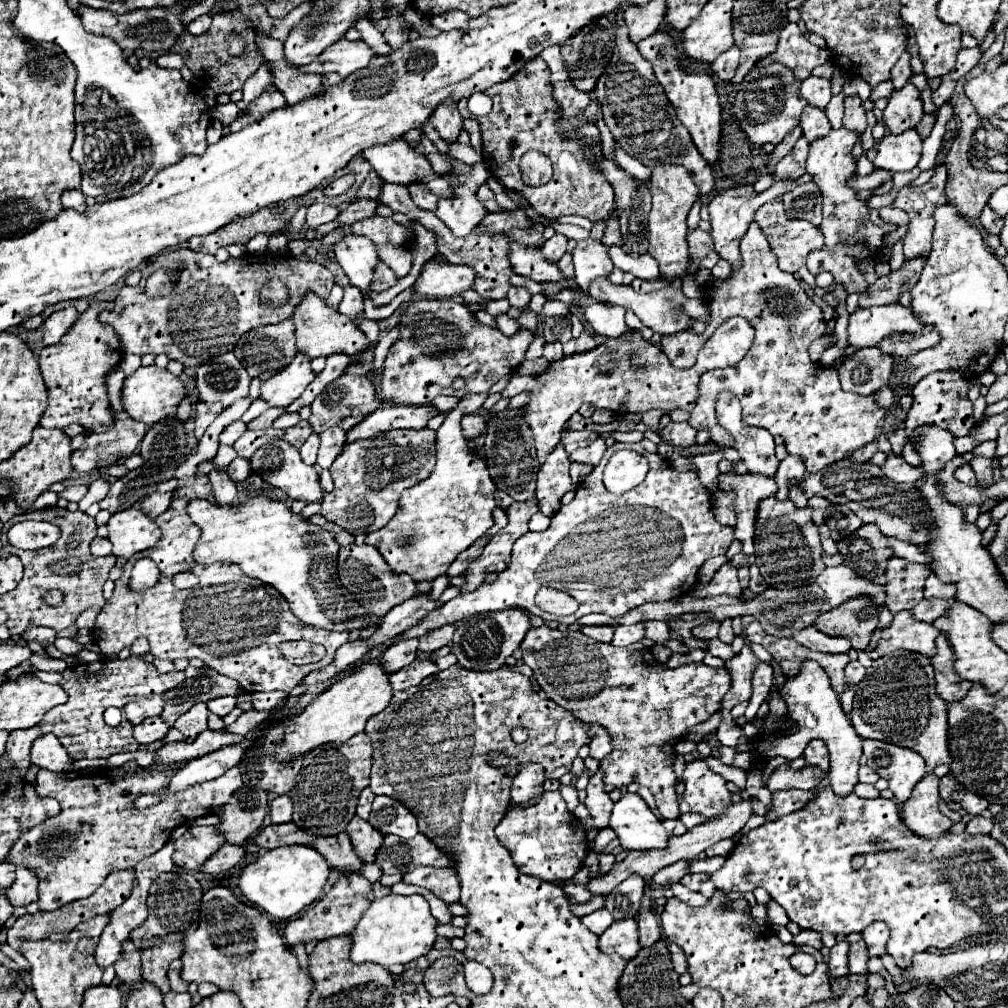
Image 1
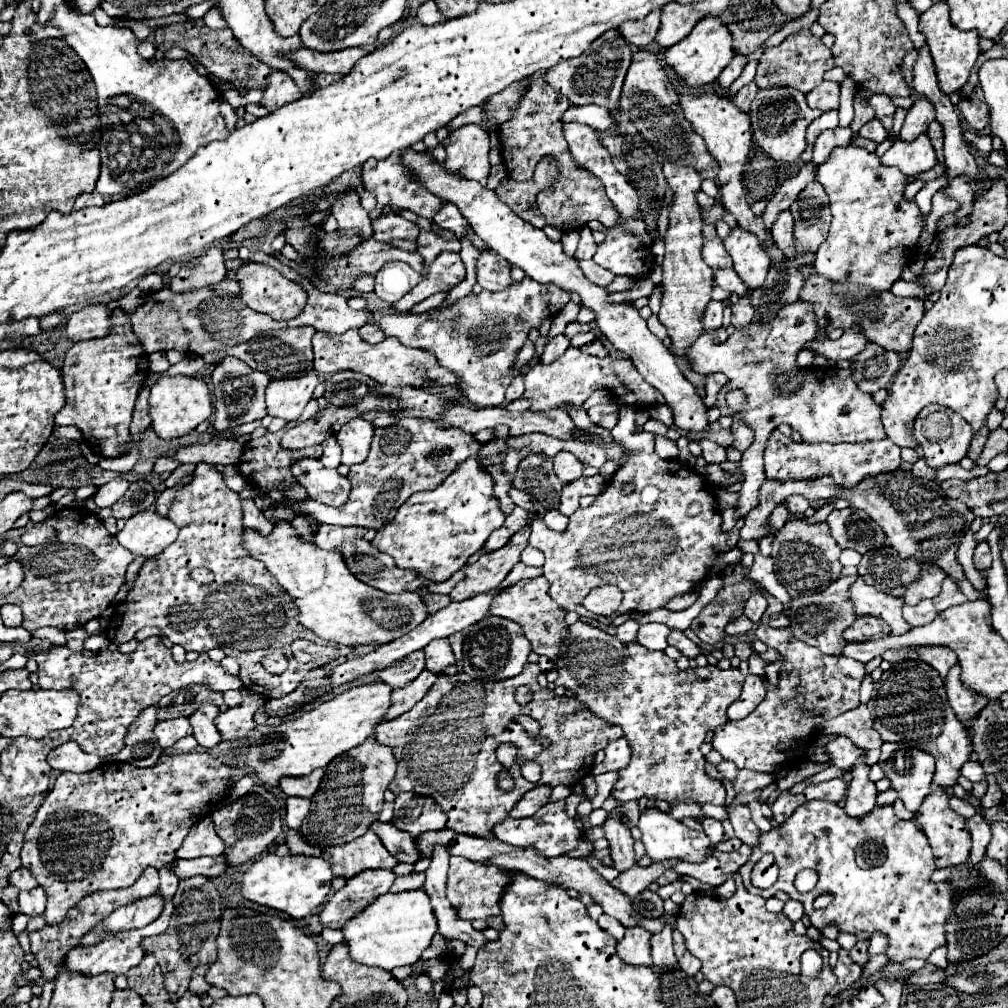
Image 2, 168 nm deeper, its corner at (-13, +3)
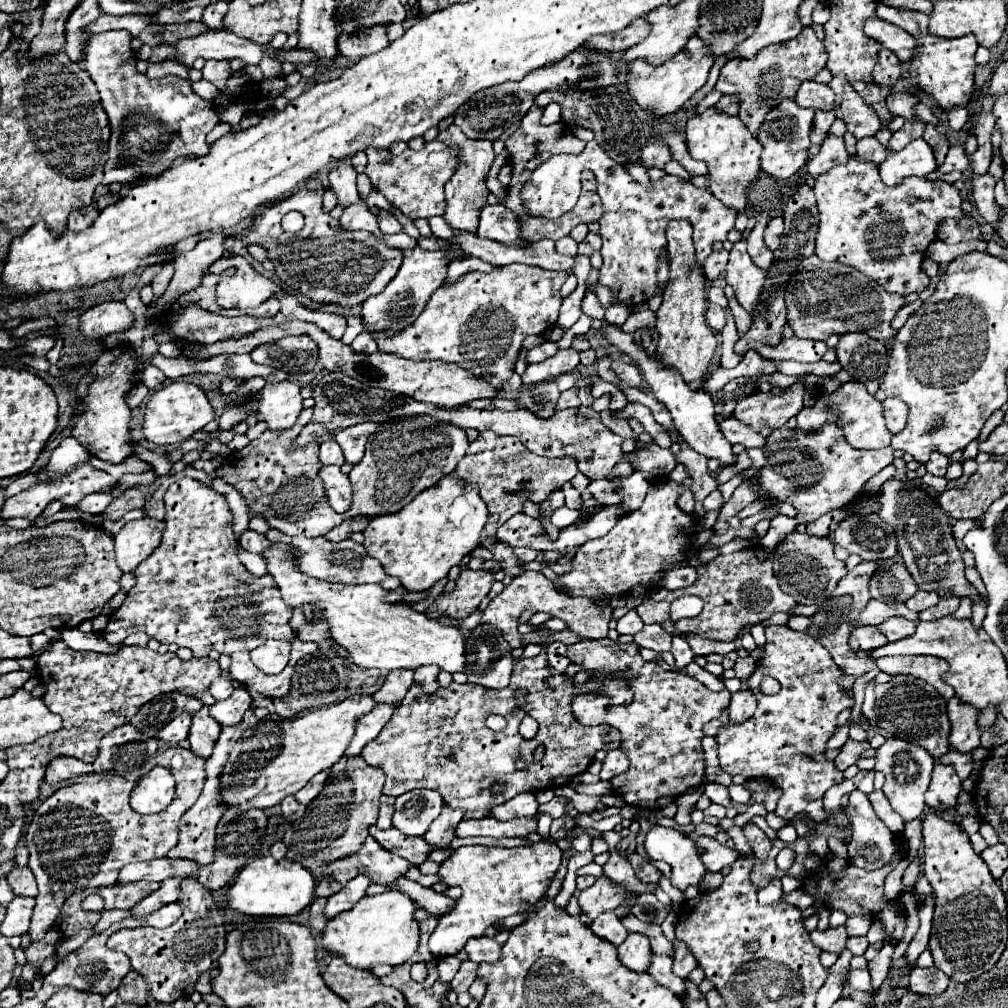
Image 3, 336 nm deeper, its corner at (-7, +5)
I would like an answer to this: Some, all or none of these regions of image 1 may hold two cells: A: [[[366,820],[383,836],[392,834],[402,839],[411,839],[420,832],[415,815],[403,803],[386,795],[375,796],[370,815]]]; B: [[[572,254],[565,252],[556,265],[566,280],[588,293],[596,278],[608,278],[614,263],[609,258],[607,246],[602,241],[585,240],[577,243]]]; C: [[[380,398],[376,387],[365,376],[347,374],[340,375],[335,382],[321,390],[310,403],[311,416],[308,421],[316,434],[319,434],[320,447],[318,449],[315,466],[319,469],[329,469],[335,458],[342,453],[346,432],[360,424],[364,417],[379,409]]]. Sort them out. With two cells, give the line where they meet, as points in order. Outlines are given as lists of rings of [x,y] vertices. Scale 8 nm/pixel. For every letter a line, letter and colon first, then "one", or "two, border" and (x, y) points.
A: one
B: two, border (572, 254), (573, 268), (573, 281)
C: two, border (345, 432), (339, 427), (331, 426), (319, 434)

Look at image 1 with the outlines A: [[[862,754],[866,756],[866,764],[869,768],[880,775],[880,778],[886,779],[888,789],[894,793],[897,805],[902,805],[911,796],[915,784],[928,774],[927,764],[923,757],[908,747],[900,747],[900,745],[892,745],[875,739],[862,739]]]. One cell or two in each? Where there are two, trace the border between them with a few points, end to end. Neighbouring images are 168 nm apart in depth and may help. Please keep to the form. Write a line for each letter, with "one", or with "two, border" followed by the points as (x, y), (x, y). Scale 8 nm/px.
A: one

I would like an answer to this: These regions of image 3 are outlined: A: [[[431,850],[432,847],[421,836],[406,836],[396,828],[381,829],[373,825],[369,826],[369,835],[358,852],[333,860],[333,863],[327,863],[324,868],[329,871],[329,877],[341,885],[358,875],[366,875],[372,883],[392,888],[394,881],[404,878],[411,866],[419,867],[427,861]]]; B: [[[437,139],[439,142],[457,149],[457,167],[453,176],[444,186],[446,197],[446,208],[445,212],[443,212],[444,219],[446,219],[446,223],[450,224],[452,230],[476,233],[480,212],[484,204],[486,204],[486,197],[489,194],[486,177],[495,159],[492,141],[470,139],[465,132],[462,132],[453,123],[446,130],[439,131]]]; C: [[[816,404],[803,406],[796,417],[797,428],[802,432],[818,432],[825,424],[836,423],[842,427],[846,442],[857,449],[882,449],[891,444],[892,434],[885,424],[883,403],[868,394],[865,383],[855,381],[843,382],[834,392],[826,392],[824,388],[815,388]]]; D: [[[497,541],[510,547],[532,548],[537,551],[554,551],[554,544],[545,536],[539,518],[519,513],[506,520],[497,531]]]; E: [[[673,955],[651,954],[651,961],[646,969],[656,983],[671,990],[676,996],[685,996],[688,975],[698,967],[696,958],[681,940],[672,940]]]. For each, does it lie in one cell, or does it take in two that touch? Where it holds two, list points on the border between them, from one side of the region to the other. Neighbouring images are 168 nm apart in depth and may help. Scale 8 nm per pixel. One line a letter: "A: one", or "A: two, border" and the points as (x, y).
A: two, border (368, 835), (371, 835), (388, 851), (403, 857), (412, 865)
B: one
C: one
D: one
E: two, border (673, 955), (671, 970), (684, 980)

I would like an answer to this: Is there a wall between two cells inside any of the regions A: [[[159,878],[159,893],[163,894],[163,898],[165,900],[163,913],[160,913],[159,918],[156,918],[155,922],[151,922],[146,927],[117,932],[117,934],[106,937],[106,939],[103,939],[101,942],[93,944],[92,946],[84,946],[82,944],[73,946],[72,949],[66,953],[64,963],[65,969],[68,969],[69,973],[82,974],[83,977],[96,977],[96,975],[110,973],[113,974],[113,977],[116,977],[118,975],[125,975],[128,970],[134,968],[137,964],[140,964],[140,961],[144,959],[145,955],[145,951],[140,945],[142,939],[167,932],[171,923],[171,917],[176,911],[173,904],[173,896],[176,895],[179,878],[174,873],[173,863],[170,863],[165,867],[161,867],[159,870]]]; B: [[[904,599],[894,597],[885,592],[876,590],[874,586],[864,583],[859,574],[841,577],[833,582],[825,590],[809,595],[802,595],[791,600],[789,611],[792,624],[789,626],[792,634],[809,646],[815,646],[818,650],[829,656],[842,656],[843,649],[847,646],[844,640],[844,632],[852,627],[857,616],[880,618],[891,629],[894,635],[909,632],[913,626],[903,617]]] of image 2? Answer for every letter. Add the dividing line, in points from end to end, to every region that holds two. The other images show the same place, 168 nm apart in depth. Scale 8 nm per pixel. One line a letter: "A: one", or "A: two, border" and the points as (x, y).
A: one
B: two, border (859, 577), (849, 589), (851, 604), (857, 615)

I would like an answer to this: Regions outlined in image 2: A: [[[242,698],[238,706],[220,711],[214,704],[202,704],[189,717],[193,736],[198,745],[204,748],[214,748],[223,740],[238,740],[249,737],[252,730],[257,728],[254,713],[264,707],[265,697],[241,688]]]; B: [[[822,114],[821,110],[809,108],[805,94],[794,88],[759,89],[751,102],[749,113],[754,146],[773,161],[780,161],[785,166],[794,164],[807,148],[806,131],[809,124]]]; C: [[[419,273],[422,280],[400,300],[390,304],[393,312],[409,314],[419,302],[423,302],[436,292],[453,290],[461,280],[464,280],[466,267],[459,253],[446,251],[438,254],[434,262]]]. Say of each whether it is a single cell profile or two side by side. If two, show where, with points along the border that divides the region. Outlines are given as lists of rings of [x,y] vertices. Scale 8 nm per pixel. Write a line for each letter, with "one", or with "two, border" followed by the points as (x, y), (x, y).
A: two, border (220, 713), (214, 718), (214, 722), (223, 739)
B: one
C: one

